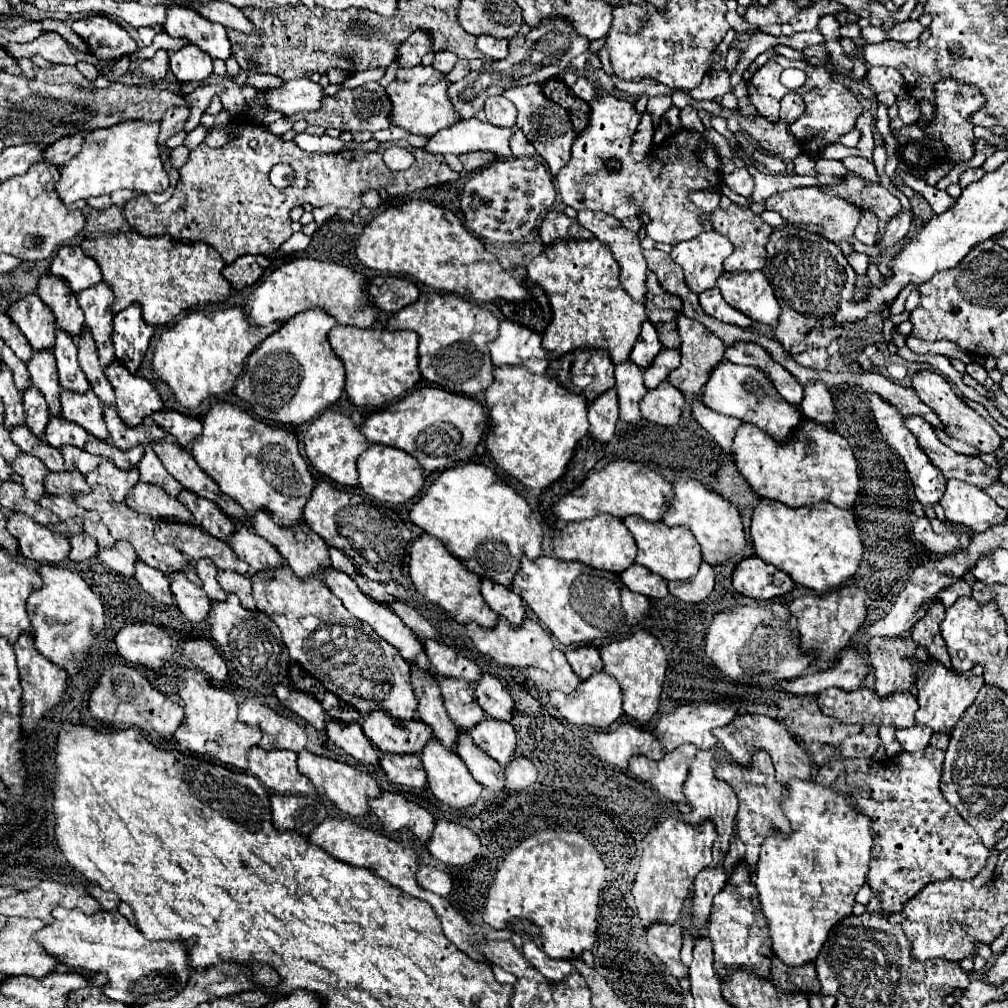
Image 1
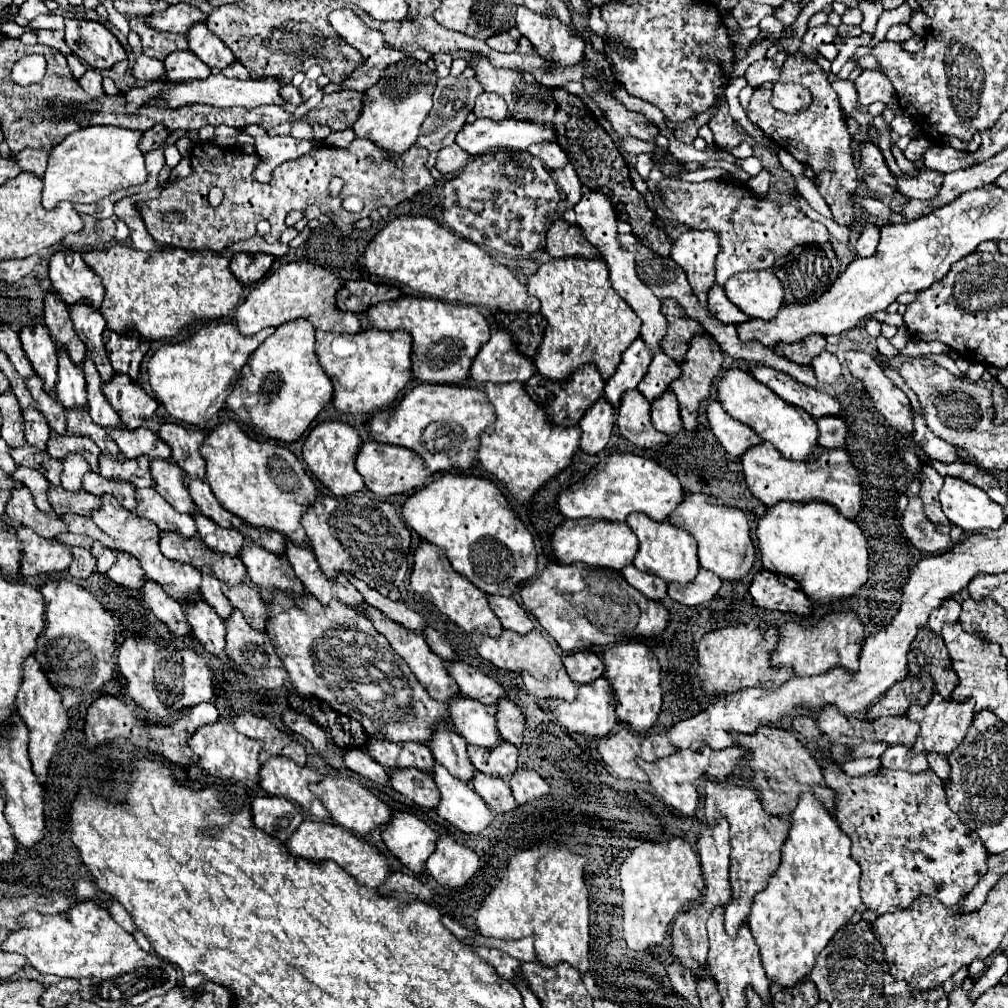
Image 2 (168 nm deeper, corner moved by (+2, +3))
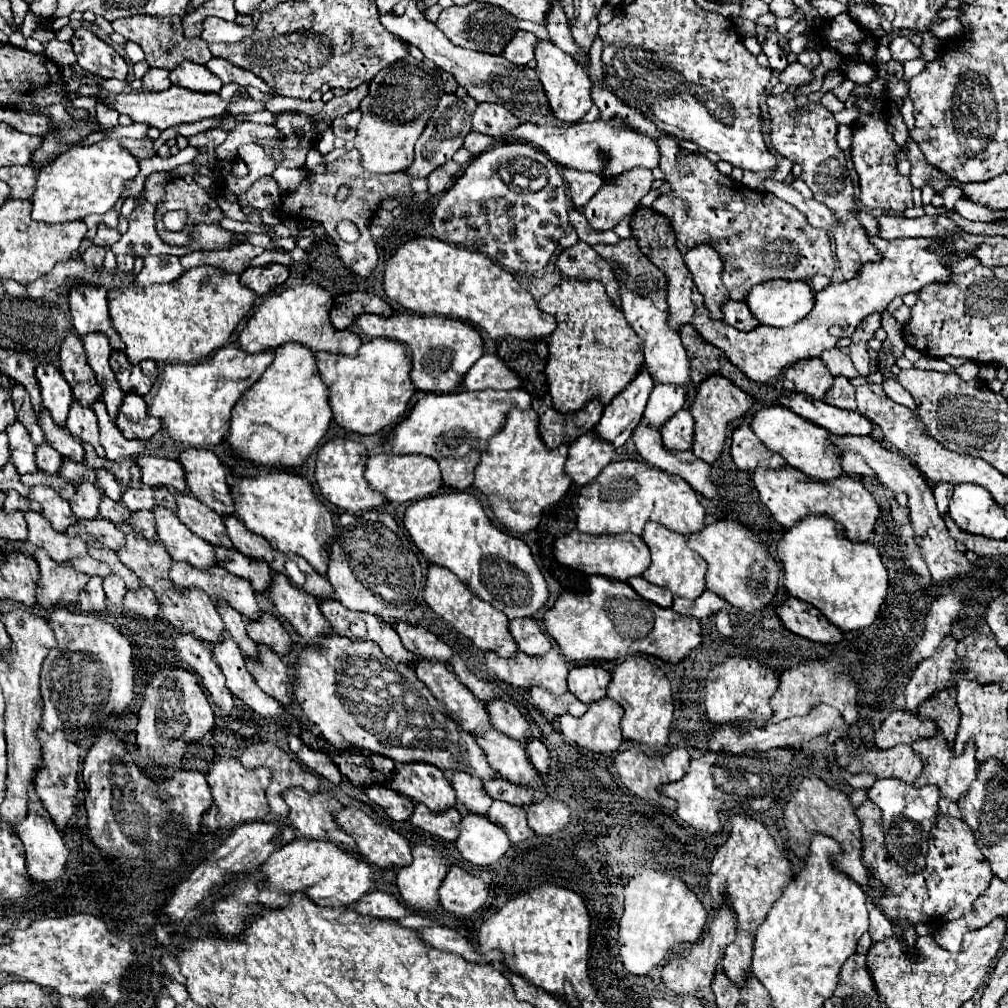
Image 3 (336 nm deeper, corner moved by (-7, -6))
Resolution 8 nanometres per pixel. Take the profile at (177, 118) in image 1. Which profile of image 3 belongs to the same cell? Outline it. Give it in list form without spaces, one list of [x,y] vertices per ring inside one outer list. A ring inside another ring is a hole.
[[[120,139],[122,147],[126,147],[126,151],[130,151],[130,155],[134,155],[136,159],[150,159],[154,157],[154,149],[152,149],[152,139]]]

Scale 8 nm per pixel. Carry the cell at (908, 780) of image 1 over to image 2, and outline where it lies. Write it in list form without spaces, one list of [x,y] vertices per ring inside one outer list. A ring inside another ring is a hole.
[[[829,764],[823,778],[835,792],[835,818],[853,840],[853,858],[861,864],[861,898],[863,904],[877,916],[905,910],[919,894],[931,894],[955,906],[963,894],[969,894],[979,878],[987,872],[989,852],[981,838],[959,820],[947,806],[947,796],[941,778],[929,768],[923,772],[879,768],[863,776],[847,776],[839,764]]]

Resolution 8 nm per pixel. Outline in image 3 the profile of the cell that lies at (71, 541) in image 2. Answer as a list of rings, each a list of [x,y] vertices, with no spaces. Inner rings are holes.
[[[86,555],[86,557],[78,559],[78,563],[72,563],[72,567],[74,567],[76,571],[80,571],[80,573],[90,575],[90,577],[98,575],[98,577],[102,577],[102,579],[104,579],[106,575],[110,575],[110,569],[108,569],[104,563],[98,563],[96,559],[92,559],[90,555]]]

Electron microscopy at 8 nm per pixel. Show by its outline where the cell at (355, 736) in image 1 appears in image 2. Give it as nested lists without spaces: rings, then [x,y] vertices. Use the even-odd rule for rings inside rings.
[[[349,746],[349,750],[343,748],[343,760],[345,760],[347,768],[373,780],[375,784],[387,784],[387,780],[389,780],[385,768],[381,764],[373,762],[373,758],[361,746]]]

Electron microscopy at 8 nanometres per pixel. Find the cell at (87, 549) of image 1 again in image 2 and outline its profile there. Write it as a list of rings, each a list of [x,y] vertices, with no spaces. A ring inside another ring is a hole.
[[[73,548],[73,562],[69,566],[69,574],[75,578],[87,578],[91,572],[95,572],[95,558],[91,550]]]

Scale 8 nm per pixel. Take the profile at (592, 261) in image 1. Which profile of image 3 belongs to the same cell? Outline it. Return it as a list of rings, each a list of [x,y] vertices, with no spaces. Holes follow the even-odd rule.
[[[564,279],[556,289],[552,289],[546,297],[538,301],[538,307],[544,313],[554,315],[558,321],[556,331],[548,339],[546,379],[552,403],[560,413],[576,413],[592,399],[600,399],[604,405],[608,405],[638,375],[642,367],[642,351],[638,347],[638,335],[630,331],[622,311],[610,303],[606,291],[598,281]]]

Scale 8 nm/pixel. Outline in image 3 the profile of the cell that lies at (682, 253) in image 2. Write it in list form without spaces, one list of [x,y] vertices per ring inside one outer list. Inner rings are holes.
[[[698,245],[698,247],[690,249],[684,255],[684,263],[690,269],[690,273],[694,275],[694,283],[698,287],[698,291],[704,295],[704,305],[710,311],[710,319],[722,319],[720,307],[728,301],[728,291],[726,291],[726,287],[722,283],[722,277],[720,277],[722,275],[722,259],[720,259],[720,255],[710,245]]]

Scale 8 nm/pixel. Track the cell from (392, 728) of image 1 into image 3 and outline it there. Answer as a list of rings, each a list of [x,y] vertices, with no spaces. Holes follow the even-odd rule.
[[[406,763],[390,779],[390,789],[416,803],[424,803],[432,813],[442,813],[456,805],[448,779],[438,767],[430,767],[428,763]]]

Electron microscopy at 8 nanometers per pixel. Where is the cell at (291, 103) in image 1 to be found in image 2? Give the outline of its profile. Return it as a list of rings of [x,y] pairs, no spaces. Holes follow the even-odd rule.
[[[223,74],[217,76],[209,76],[205,80],[197,80],[197,82],[169,82],[169,86],[159,94],[159,98],[169,100],[171,108],[179,108],[185,104],[209,104],[215,108],[259,108],[259,106],[267,106],[267,104],[275,104],[275,106],[283,106],[287,104],[281,96],[281,88],[287,86],[283,82],[279,82],[277,78],[249,78],[249,80],[233,80],[227,78]]]

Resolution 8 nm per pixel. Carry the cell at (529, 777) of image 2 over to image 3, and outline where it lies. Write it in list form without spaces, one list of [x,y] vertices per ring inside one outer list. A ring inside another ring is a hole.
[[[544,797],[534,803],[534,807],[528,807],[526,815],[530,829],[536,835],[556,835],[570,821],[570,809],[552,797]]]

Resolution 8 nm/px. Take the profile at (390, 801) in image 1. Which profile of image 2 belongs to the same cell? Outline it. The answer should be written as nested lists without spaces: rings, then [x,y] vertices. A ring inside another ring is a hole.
[[[393,812],[389,824],[383,826],[381,836],[409,872],[419,874],[425,868],[429,854],[435,850],[437,832],[431,830],[421,818],[409,812]]]

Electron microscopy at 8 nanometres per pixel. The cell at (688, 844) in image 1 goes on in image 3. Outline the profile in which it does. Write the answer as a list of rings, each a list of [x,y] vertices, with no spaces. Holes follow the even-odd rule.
[[[644,869],[624,889],[624,913],[618,931],[618,953],[630,975],[646,975],[662,963],[674,947],[696,943],[704,931],[706,909],[698,897],[672,873]]]

